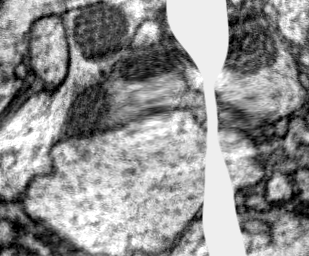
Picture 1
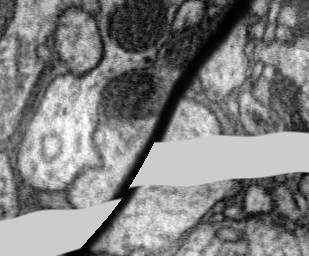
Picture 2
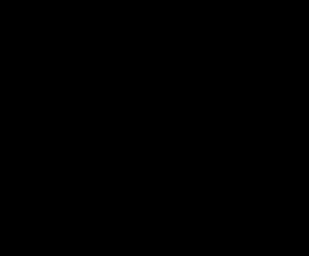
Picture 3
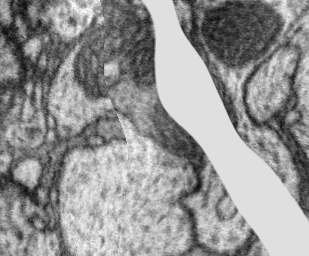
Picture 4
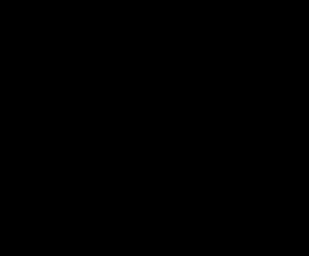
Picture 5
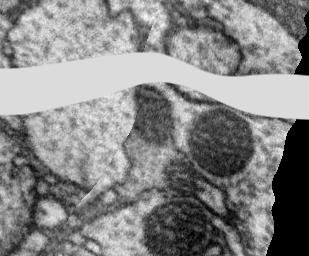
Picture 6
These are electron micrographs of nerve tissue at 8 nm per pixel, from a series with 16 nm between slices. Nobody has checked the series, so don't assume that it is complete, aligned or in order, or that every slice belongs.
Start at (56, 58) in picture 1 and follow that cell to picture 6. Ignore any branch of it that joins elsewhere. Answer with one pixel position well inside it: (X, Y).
(202, 52)

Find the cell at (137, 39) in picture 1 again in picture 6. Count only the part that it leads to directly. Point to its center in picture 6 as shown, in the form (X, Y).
(213, 197)

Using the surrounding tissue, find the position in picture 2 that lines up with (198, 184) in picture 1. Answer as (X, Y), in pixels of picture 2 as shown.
(203, 192)

